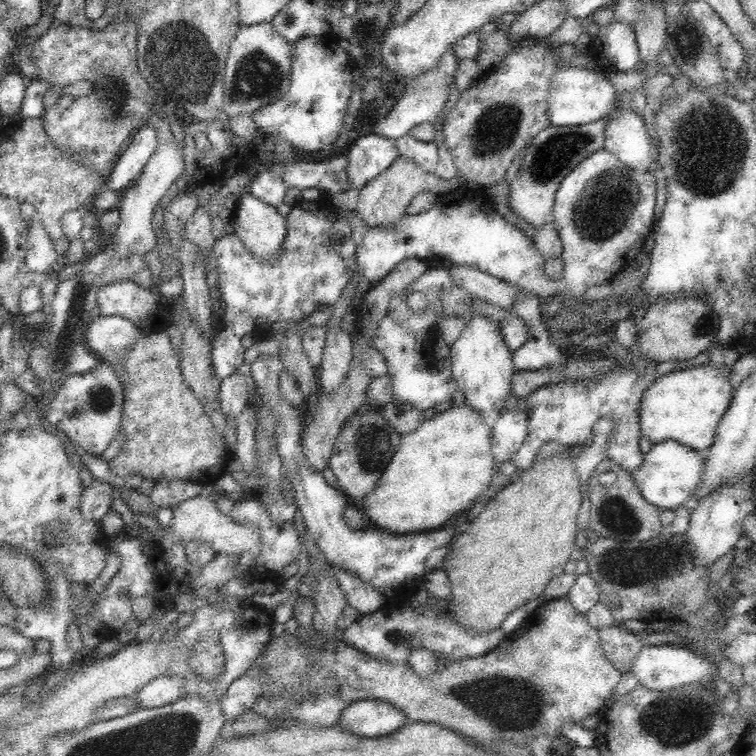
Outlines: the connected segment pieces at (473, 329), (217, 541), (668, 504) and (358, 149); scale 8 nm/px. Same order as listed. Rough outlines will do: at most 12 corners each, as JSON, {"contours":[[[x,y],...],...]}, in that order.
{"contours":[[[472,310],[449,347],[466,405],[502,414],[513,352],[499,323]],[[194,496],[174,506],[169,529],[186,543],[207,542],[250,570],[262,535]],[[653,444],[631,474],[643,500],[692,510],[704,454]],[[378,134],[345,150],[350,188],[381,175],[400,156],[395,140]]]}

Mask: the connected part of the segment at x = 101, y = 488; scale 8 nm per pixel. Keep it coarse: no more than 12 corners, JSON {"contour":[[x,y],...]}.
{"contour":[[92,480],[80,513],[99,522],[112,508],[113,486]]}

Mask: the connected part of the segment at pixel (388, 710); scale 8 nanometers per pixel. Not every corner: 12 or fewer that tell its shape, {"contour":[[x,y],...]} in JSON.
{"contour":[[357,700],[340,726],[358,736],[388,736],[406,717],[383,700]]}

